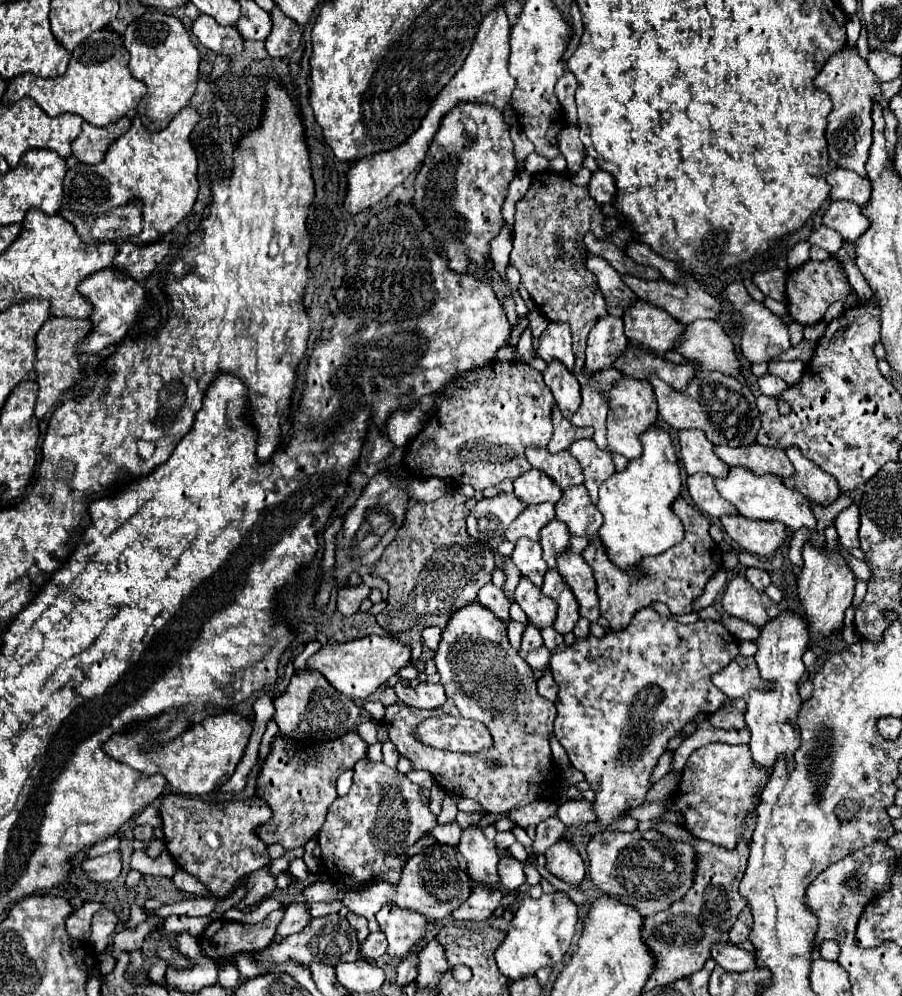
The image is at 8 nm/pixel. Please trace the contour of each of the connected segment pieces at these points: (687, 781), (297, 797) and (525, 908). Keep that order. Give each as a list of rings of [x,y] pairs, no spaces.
[[[706,744],[692,752],[688,758],[678,787],[679,792],[674,794],[676,804],[672,810],[684,816],[686,830],[692,836],[724,846],[726,850],[734,850],[740,838],[752,842],[752,832],[756,828],[756,806],[766,782],[768,774],[760,774],[760,768],[752,762],[746,744]]]
[[[348,732],[342,738],[328,742],[314,742],[302,748],[296,738],[274,736],[270,744],[270,754],[262,760],[262,768],[256,780],[256,794],[270,806],[272,820],[256,830],[258,838],[270,846],[280,844],[284,850],[302,848],[310,838],[314,838],[324,824],[328,806],[336,800],[336,778],[352,768],[360,758],[366,758],[366,742],[356,734]]]
[[[564,892],[554,894],[542,894],[540,898],[522,898],[518,912],[514,914],[508,934],[500,948],[496,950],[496,962],[500,972],[510,980],[518,980],[526,974],[536,974],[542,966],[554,966],[562,960],[566,950],[570,948],[570,942],[576,934],[576,922],[578,922],[578,906],[568,898]]]

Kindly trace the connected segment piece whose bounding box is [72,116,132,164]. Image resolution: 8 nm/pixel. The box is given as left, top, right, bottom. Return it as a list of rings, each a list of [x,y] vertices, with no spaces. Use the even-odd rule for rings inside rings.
[[[126,116],[102,128],[84,122],[80,136],[76,138],[76,142],[72,142],[72,154],[84,164],[98,164],[104,158],[108,146],[116,138],[120,138],[130,128],[130,124],[132,122]]]

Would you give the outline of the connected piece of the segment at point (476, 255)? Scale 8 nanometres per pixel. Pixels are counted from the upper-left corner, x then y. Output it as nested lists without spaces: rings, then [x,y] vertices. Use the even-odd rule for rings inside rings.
[[[460,102],[442,118],[414,184],[414,204],[428,222],[438,248],[444,248],[452,270],[472,272],[490,284],[484,272],[486,254],[490,252],[490,240],[504,224],[500,210],[514,176],[514,146],[502,110]]]

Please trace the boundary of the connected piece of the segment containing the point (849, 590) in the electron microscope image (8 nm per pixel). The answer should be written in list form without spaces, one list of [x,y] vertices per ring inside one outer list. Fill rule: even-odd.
[[[808,540],[804,544],[802,556],[804,556],[804,568],[798,578],[798,596],[810,620],[810,636],[814,640],[822,640],[830,636],[836,628],[842,628],[844,612],[854,596],[856,576],[852,574],[846,560],[838,552],[830,550],[828,546],[818,548]]]

